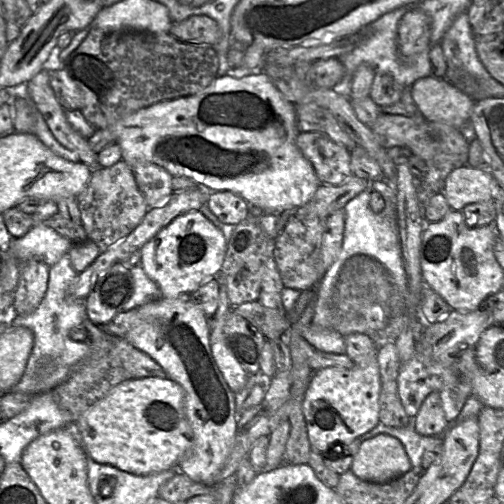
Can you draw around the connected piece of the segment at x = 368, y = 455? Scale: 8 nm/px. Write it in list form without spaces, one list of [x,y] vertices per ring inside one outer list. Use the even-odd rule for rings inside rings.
[[[378,435],[362,443],[350,471],[364,481],[391,482],[412,470],[402,443],[395,437]]]

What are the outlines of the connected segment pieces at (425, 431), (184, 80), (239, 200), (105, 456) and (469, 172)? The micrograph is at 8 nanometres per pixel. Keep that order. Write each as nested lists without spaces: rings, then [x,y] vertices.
[[[436,392],[431,393],[414,419],[416,432],[423,436],[441,437],[450,426],[445,417],[440,395]]]
[[[90,28],[80,46],[64,62],[64,69],[83,94],[82,114],[97,129],[111,127],[137,111],[160,102],[191,96],[207,88],[218,76],[219,59],[210,45],[182,42],[169,33],[118,31],[105,33]]]
[[[228,191],[211,193],[207,206],[225,225],[234,226],[246,219],[250,213],[250,205],[245,199]]]
[[[169,378],[129,379],[116,385],[76,422],[86,455],[135,475],[176,468],[193,440],[183,399],[183,388]]]
[[[460,167],[447,177],[443,194],[454,211],[462,211],[467,205],[493,200],[493,176],[489,171]]]

